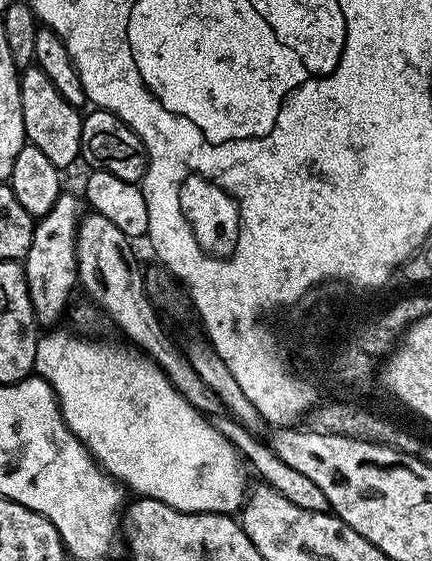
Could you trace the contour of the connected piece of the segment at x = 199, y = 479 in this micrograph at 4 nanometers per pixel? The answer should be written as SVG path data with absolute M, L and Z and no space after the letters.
M44 334L37 345L34 374L51 384L65 425L90 451L92 459L124 488L132 487L136 496L156 499L178 511L208 511L218 515L238 512L248 486L243 476L245 463L239 452L213 427L208 416L197 411L172 387L158 364L124 346L102 343L99 339L78 339L75 335Z

